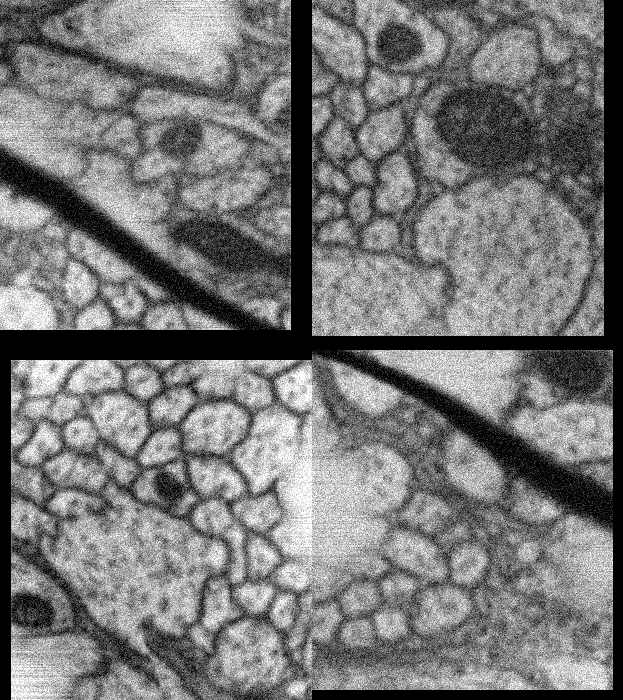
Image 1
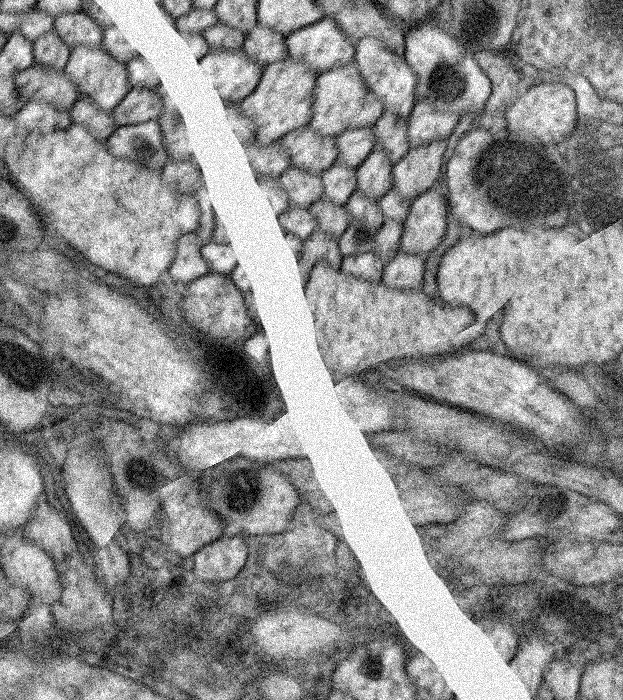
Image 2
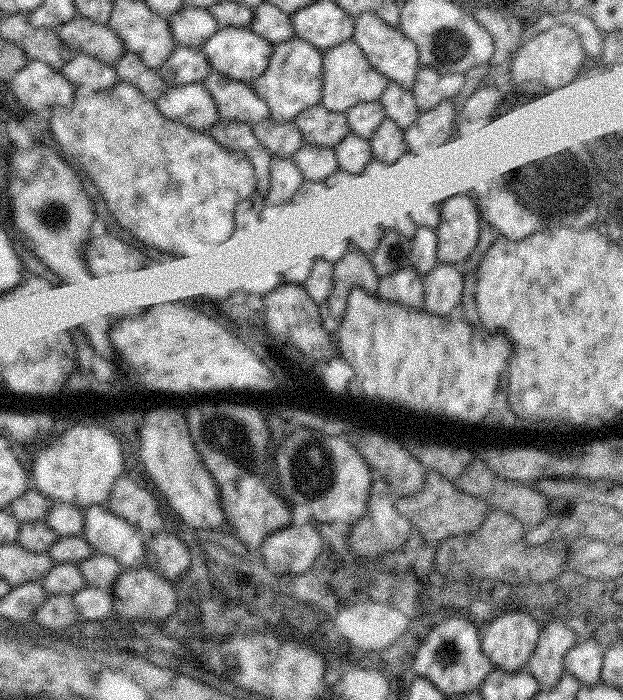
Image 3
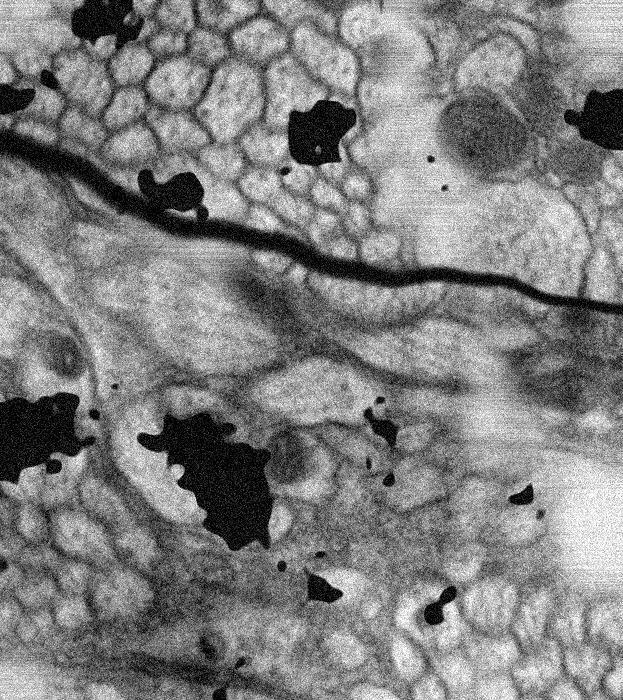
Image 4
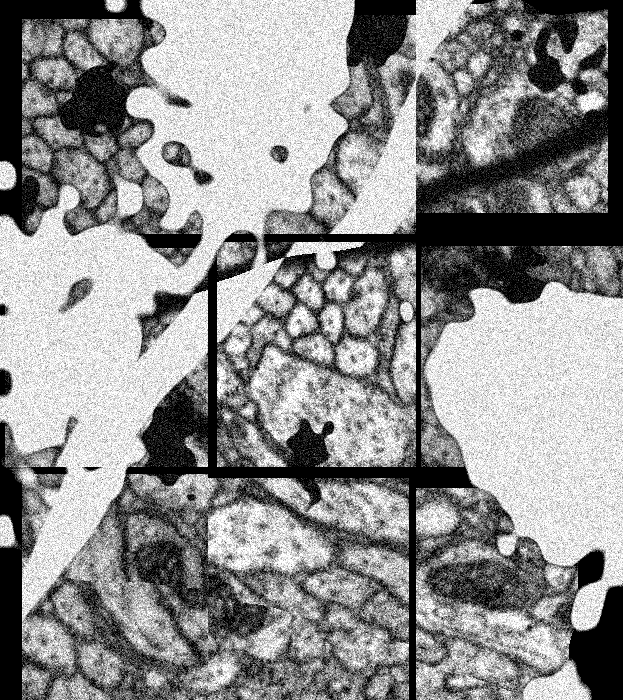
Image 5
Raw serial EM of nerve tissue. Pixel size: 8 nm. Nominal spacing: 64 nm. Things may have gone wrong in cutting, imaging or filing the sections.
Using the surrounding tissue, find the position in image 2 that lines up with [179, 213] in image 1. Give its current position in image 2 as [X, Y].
[537, 577]

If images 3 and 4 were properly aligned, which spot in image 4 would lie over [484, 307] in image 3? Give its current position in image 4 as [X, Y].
[423, 261]

